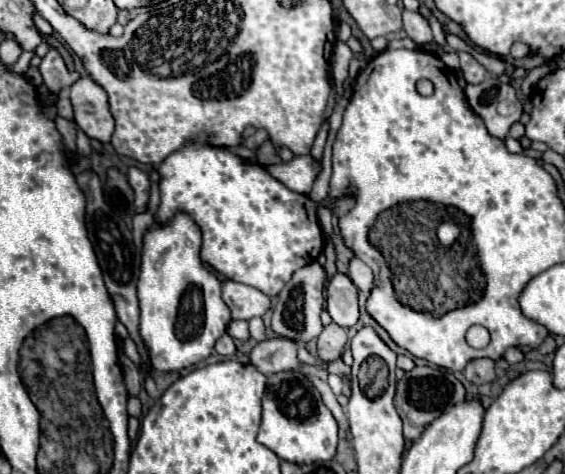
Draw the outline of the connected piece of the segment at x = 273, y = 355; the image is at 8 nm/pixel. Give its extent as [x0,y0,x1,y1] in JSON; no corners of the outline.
[250,337,298,375]

